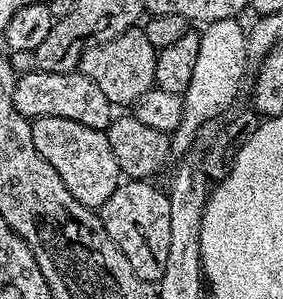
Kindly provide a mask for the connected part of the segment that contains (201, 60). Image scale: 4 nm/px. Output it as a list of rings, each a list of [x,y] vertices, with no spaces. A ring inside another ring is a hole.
[[[224,18],[222,21],[206,24],[200,32],[194,72],[191,73],[191,82],[181,97],[182,117],[176,130],[170,134],[169,149],[177,149],[177,157],[186,156],[199,129],[221,114],[237,97],[249,61],[247,31],[240,23],[238,18]]]

